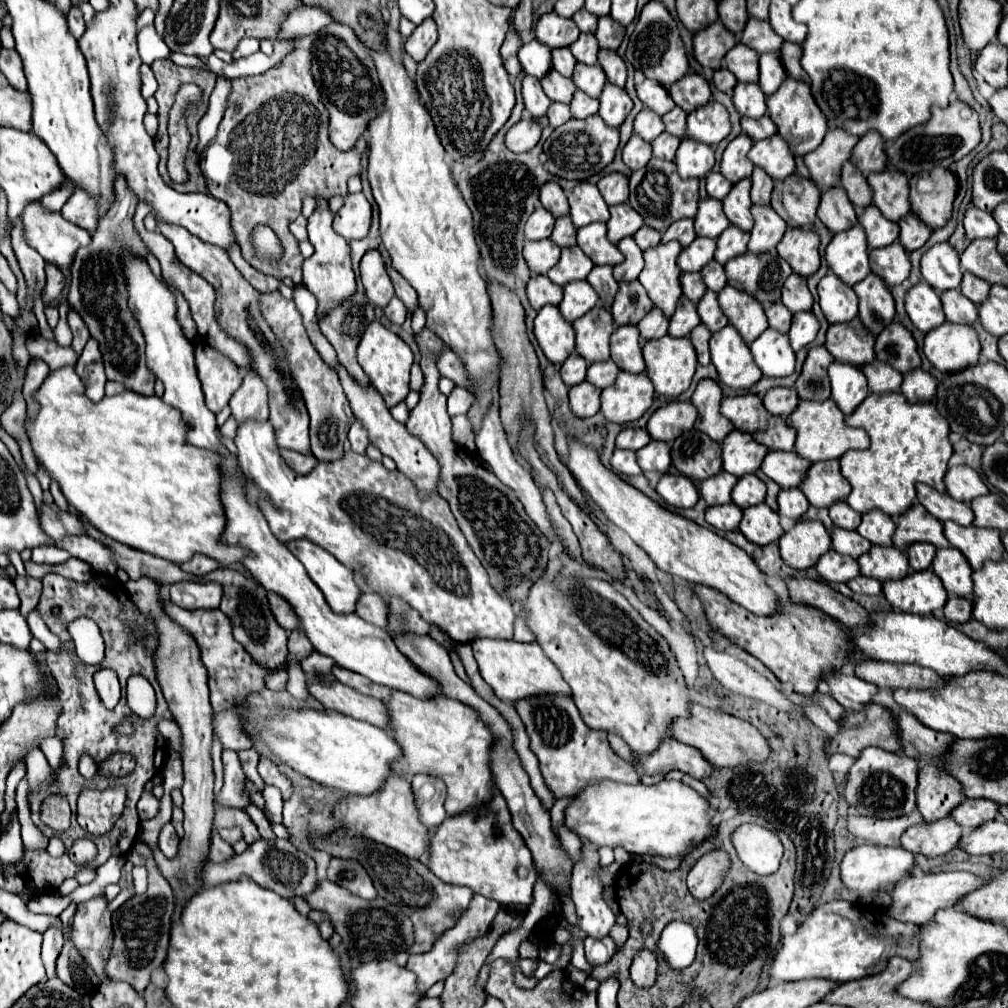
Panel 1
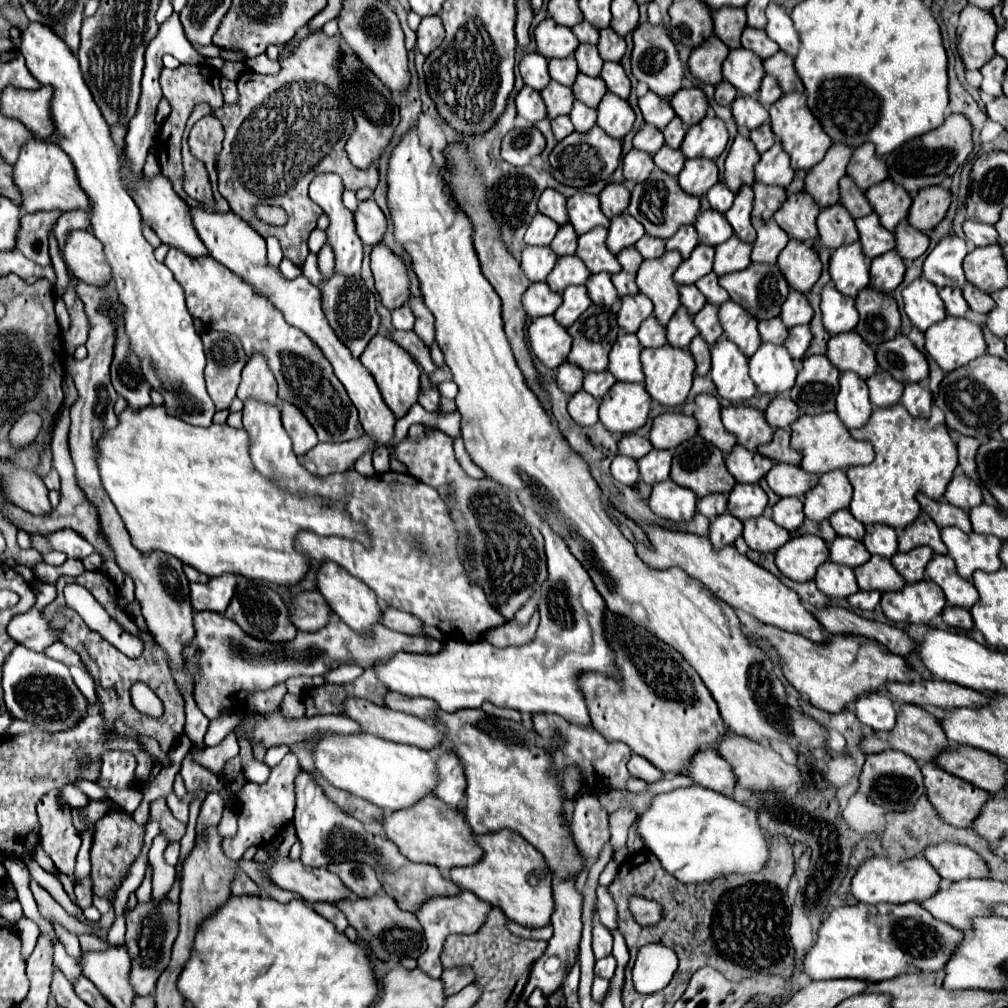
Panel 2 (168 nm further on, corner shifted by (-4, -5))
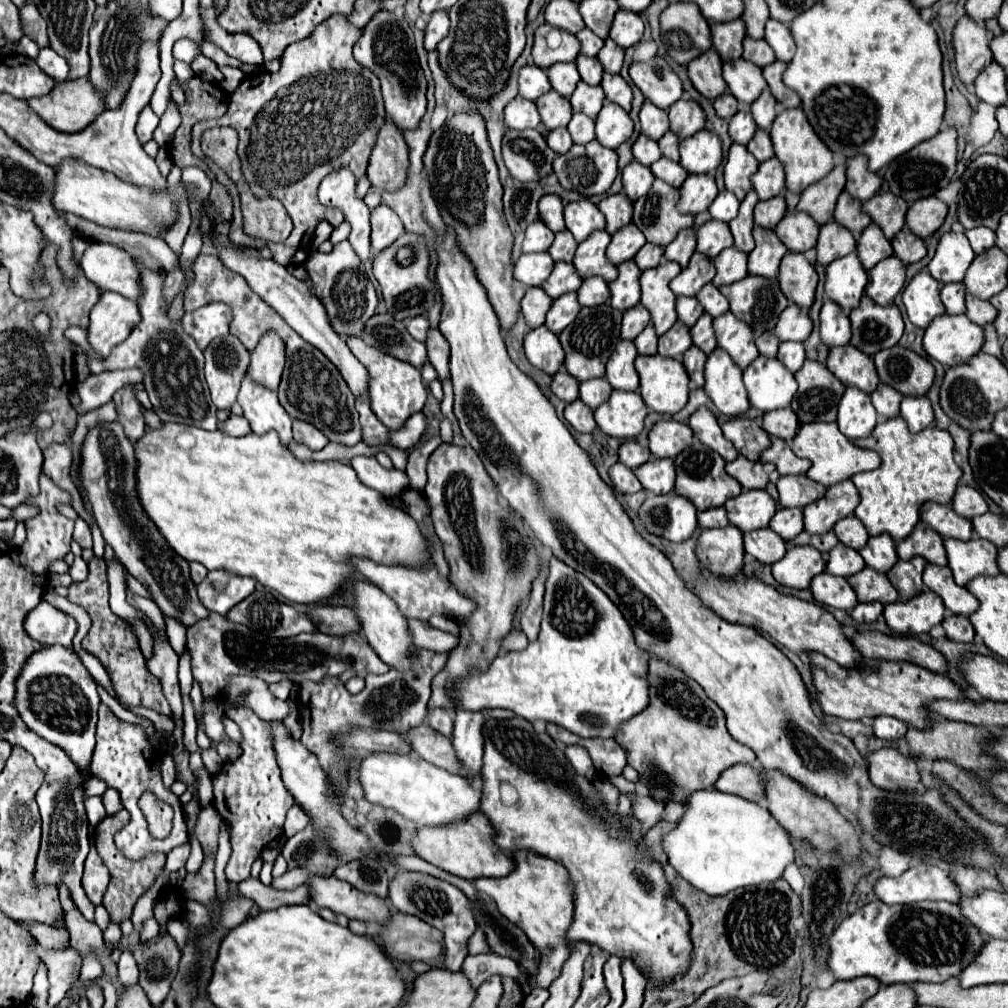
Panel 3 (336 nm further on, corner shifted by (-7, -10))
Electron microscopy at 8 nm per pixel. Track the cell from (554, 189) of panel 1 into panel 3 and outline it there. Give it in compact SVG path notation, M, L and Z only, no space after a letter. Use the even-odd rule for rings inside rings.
M543 195L539 201L539 219L553 231L563 231L565 221L563 221L563 201L557 195Z

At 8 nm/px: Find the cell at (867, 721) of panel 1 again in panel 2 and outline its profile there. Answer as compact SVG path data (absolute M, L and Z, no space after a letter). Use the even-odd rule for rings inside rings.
M902 704L902 706L900 706L900 712L898 712L898 716L896 716L896 726L894 726L890 732L866 734L866 736L862 738L862 742L860 742L860 750L862 750L864 754L884 752L884 750L890 748L890 750L900 750L900 752L912 756L914 760L920 760L920 758L922 758L922 760L934 760L936 754L942 752L942 750L946 750L948 746L950 746L950 742L948 742L948 738L944 736L938 720L936 720L930 712L922 710L922 708L916 706L916 704Z

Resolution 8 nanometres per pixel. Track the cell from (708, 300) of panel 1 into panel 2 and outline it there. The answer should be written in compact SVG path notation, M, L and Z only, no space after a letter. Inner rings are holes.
M706 304L696 316L694 316L694 324L700 330L700 336L708 342L714 344L720 336L722 336L722 328L720 328L720 320L718 320L718 306L716 304Z

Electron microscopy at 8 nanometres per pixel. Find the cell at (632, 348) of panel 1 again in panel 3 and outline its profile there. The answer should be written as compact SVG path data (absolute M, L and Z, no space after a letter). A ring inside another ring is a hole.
M619 341L615 351L611 353L607 361L607 381L613 389L619 391L637 391L639 389L639 377L635 373L633 361L637 357L637 349L633 341Z

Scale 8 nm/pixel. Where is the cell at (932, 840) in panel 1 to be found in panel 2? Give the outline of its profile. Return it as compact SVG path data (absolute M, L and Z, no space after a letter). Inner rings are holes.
M930 844L924 858L936 868L942 878L952 882L964 878L986 878L986 862L964 844Z

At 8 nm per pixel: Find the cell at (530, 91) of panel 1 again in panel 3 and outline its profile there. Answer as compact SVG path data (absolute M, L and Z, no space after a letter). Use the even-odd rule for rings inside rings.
M515 97L507 103L505 107L505 125L509 129L531 129L531 127L539 127L541 119L539 119L539 113L537 113L537 107L535 103L523 99L523 97Z

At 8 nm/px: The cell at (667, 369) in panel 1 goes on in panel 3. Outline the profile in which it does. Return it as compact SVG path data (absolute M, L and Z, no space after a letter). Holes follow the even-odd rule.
M639 355L635 359L635 371L641 379L639 393L651 411L673 415L685 407L689 377L681 361L661 355Z

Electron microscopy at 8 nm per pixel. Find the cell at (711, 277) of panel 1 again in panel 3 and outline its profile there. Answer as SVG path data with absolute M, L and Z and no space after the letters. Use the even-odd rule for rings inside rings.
M707 283L697 293L697 301L703 305L705 313L709 313L711 317L719 317L719 315L729 311L729 301L719 293L719 289L713 283Z

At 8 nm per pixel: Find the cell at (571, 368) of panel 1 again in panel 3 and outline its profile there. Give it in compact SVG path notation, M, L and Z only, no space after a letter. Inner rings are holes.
M559 371L553 375L551 391L565 403L573 403L579 397L579 381L571 377L567 371Z

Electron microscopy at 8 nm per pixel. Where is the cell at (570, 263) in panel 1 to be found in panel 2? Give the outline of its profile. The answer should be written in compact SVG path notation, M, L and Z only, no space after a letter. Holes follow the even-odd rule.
M562 256L556 262L556 268L548 276L548 286L554 292L564 292L564 288L572 284L586 284L592 272L584 268L584 262L578 256Z

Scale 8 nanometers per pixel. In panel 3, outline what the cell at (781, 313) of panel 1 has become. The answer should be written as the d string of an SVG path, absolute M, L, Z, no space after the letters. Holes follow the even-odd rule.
M769 331L769 333L759 335L759 337L755 339L755 345L757 345L757 349L759 349L761 355L765 355L765 357L775 357L775 355L777 355L777 347L779 347L779 339L775 337L773 331Z

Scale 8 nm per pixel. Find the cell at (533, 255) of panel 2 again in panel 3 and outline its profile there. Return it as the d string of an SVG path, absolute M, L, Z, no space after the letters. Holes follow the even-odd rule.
M529 253L521 255L515 261L513 277L527 287L541 285L551 273L551 269L553 269L553 259L549 257L549 253Z

